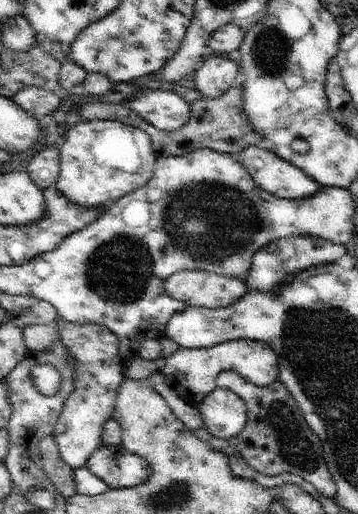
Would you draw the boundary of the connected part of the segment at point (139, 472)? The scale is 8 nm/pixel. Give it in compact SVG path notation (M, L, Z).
M102 445L91 455L86 467L110 488L137 487L152 474L152 467L143 457L123 449L121 445Z

